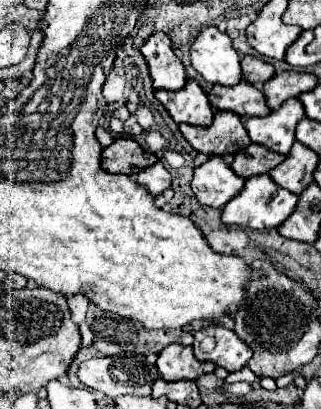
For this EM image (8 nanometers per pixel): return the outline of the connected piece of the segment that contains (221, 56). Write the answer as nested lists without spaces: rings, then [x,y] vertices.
[[[215,26],[203,30],[191,46],[191,64],[205,80],[213,78],[207,80],[209,84],[239,84],[239,80],[243,80],[239,62],[241,60],[231,44],[231,38]]]

